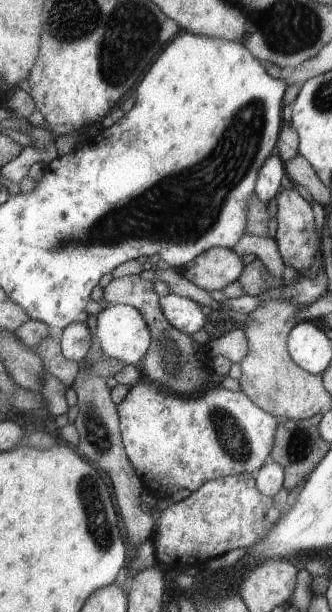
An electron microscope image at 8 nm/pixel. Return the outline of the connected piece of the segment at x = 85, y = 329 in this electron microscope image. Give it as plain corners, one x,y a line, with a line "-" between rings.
72,322
63,329
62,345
63,354
72,361
81,363
85,359
92,343
92,325
82,322

